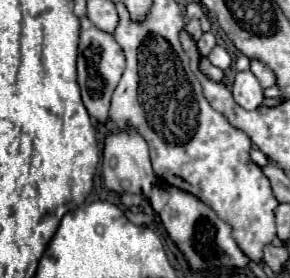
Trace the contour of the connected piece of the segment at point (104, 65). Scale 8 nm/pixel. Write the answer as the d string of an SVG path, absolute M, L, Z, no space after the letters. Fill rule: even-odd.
M80 18L80 46L78 46L78 84L82 90L82 102L92 118L98 122L108 120L108 108L112 92L124 72L124 52L112 34L98 30L88 18Z

